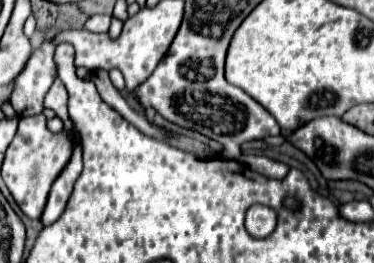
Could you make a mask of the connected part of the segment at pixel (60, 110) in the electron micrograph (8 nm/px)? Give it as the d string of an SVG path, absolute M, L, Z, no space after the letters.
M58 77L54 79L50 91L46 93L44 107L50 107L50 109L64 121L64 129L68 129L68 131L72 133L72 121L70 121L68 109L66 109L66 89L64 89L64 85L60 83Z

